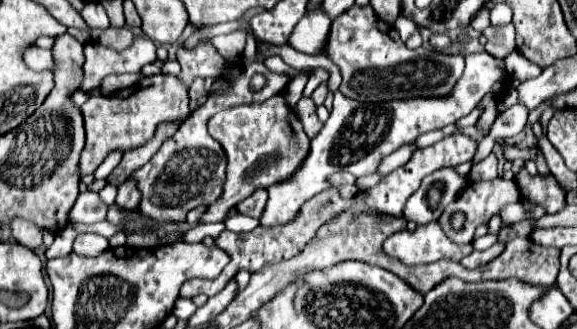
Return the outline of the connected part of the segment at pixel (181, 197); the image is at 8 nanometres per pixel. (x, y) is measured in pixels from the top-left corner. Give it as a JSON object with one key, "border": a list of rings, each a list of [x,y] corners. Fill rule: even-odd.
{"border":[[[260,49],[256,51],[256,59],[246,59],[240,57],[240,67],[242,71],[228,81],[228,89],[226,93],[216,93],[216,95],[208,95],[206,103],[202,107],[198,107],[186,121],[182,121],[182,125],[178,127],[178,131],[166,139],[162,143],[162,147],[158,149],[158,153],[138,171],[134,171],[132,175],[138,181],[138,187],[142,191],[142,203],[140,203],[140,211],[144,217],[150,217],[156,223],[182,223],[186,221],[186,213],[198,205],[212,205],[220,195],[222,195],[222,187],[224,187],[224,175],[226,175],[227,157],[225,151],[220,147],[220,143],[212,141],[208,131],[206,131],[206,123],[208,119],[228,107],[234,105],[242,105],[242,103],[254,103],[254,101],[266,101],[272,95],[278,95],[286,89],[290,77],[288,75],[278,75],[272,73],[266,65],[264,59],[260,57]],[[254,73],[262,73],[268,83],[260,93],[250,91],[250,79]]]}

